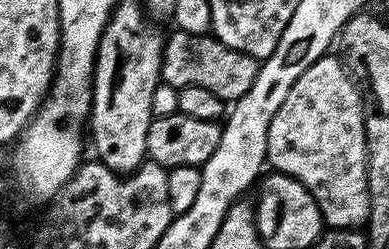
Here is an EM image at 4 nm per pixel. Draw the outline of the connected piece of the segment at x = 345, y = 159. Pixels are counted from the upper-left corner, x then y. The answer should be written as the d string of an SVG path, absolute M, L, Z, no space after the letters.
M329 54L318 58L286 94L286 102L278 106L274 122L270 122L268 135L267 163L275 171L294 178L306 186L314 198L328 228L363 229L370 214L370 190L366 186L366 138L364 137L364 100L360 96L360 85L352 79L343 59L339 55Z

